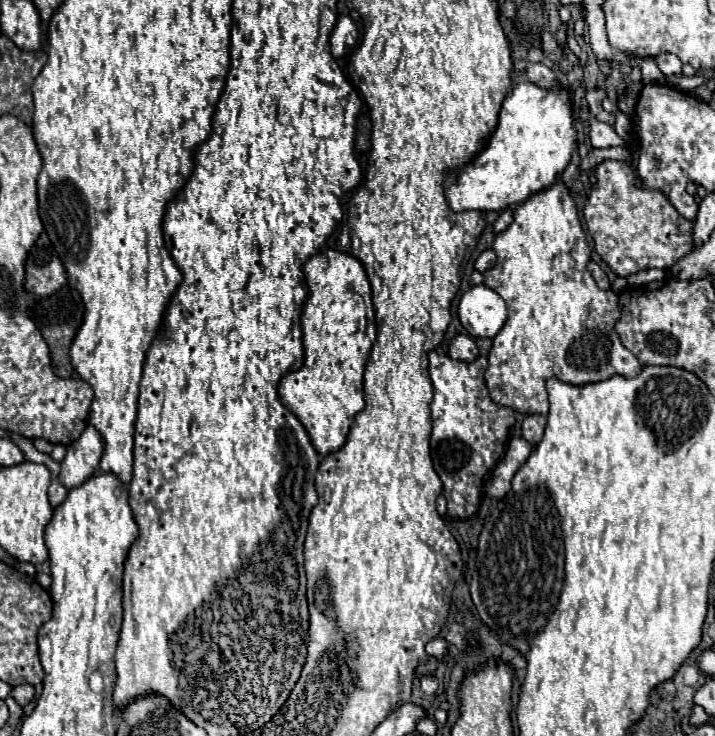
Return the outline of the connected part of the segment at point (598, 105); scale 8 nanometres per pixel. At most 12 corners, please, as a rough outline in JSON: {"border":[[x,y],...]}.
{"border":[[606,88],[586,90],[592,114],[602,122],[614,124],[614,114],[602,110]]}

